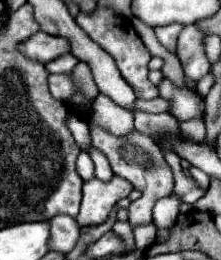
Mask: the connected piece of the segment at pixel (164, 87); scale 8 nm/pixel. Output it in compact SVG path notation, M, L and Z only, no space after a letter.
M163 79L159 83L159 95L165 99L171 99L173 109L171 115L175 115L179 121L187 121L189 117L201 117L205 113L203 97L197 91L191 89L179 89L171 85L171 81Z

